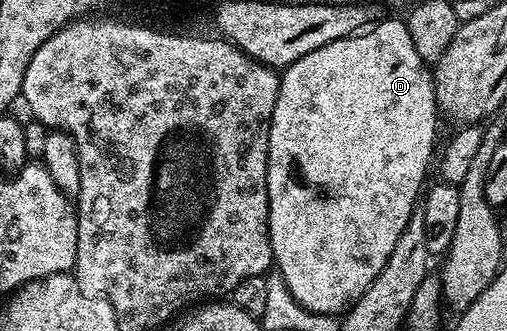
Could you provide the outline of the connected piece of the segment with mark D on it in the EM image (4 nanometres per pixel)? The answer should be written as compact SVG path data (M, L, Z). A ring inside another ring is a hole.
M388 18L374 26L302 56L302 60L290 64L279 75L280 91L268 133L268 239L272 245L272 261L286 288L298 304L312 313L339 315L352 307L370 284L374 284L390 252L394 252L394 244L398 244L398 236L402 236L412 211L421 201L426 186L424 177L428 174L428 165L434 162L432 148L436 144L438 107L433 75L418 52L414 52L414 40L410 40L408 27L401 19L399 22L396 18Z

